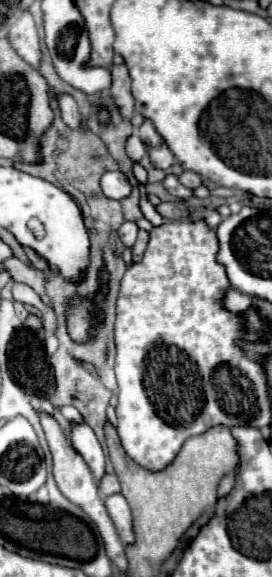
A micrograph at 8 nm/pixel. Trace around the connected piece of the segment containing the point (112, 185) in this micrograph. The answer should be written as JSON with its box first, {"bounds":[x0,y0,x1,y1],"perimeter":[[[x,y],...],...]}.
{"bounds":[101,171,131,199],"perimeter":[[[109,171],[101,177],[101,189],[109,199],[125,199],[131,195],[131,185],[125,173],[121,171]]]}

